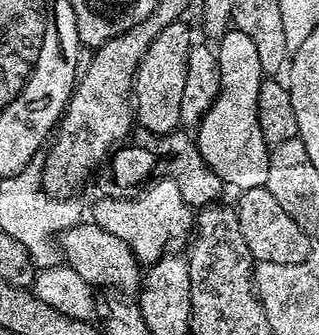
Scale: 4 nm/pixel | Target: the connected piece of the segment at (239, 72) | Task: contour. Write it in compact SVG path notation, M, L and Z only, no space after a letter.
M230 28L216 43L217 59L221 64L222 91L216 104L198 123L195 139L200 154L208 166L235 190L250 190L265 185L270 171L270 147L263 136L258 118L259 88L265 73L259 64L259 52L247 32Z

